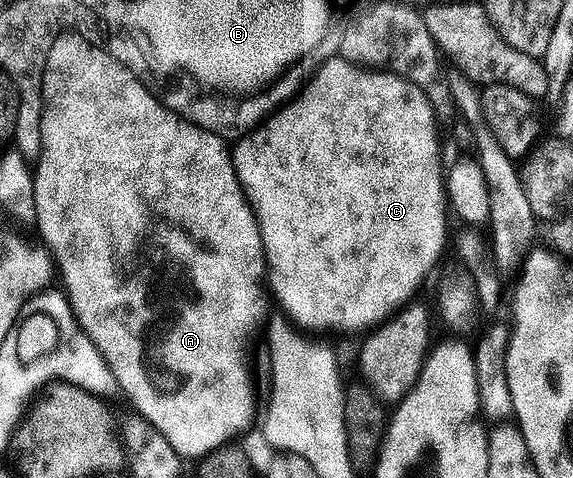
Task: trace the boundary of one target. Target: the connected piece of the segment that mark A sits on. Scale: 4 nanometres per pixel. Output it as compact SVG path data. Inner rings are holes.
M68 29L62 35L58 35L53 41L53 45L49 49L49 57L45 61L45 69L43 70L43 112L41 113L41 149L39 150L38 159L34 160L33 167L37 172L35 175L35 222L34 226L39 227L39 235L42 246L49 252L54 266L57 268L57 275L63 278L61 284L62 290L67 296L67 302L71 304L71 312L75 315L75 319L79 322L79 328L86 333L89 341L93 341L93 345L101 353L101 357L109 365L109 369L115 378L114 386L120 388L127 394L127 399L132 403L134 410L142 415L144 419L148 419L154 427L156 427L165 437L165 441L169 441L169 445L173 445L173 449L180 455L187 455L192 461L198 460L200 457L208 455L213 449L218 447L226 447L235 439L251 422L255 419L255 387L251 384L251 367L247 364L247 350L251 347L251 338L255 334L260 334L261 328L264 326L267 315L267 299L269 303L269 295L265 290L265 272L267 270L267 262L263 257L263 242L261 241L261 233L259 226L255 220L253 209L249 205L249 201L245 197L245 193L241 189L241 185L235 176L233 169L233 161L231 160L231 152L228 144L219 135L214 135L209 129L201 129L197 125L193 125L187 119L183 119L176 111L171 111L166 107L159 98L142 83L132 72L129 71L110 55L106 46L98 47L95 43L87 40L86 34L80 33L75 29Z

